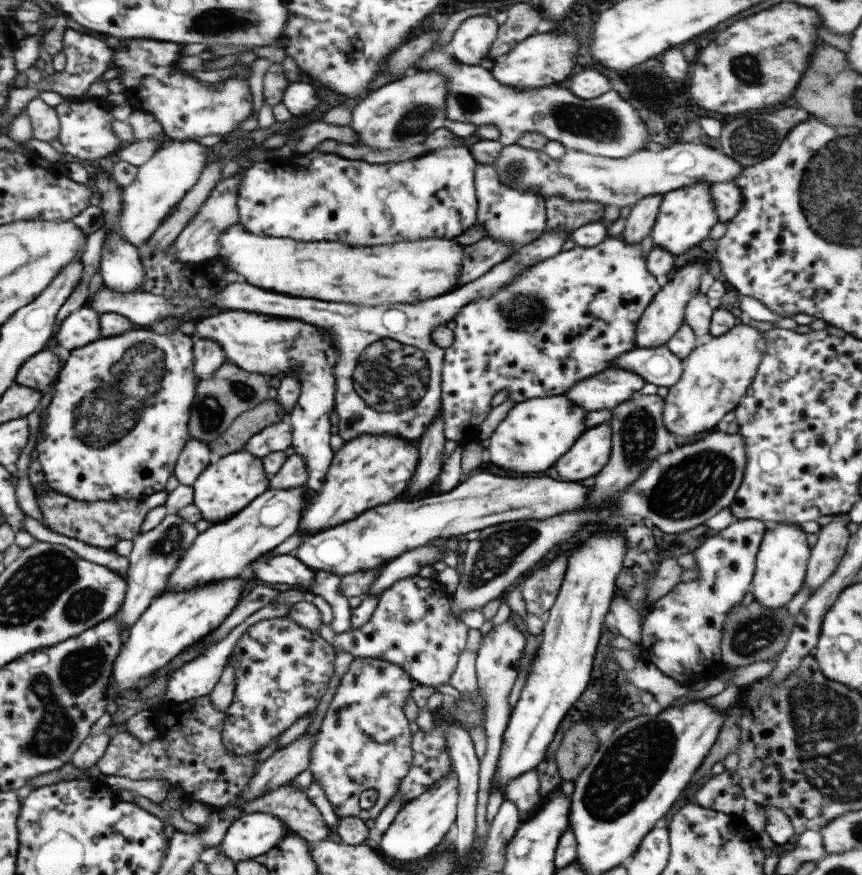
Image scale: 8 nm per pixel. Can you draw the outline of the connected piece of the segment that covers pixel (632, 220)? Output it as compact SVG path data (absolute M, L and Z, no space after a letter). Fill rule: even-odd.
M646 196L626 211L626 226L621 232L626 244L641 244L650 234L651 228L660 214L662 196Z

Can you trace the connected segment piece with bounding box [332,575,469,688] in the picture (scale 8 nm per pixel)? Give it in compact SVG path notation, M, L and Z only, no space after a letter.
M419 575L400 579L394 582L389 589L384 590L378 597L378 602L372 618L356 628L350 626L346 632L334 636L332 646L334 652L348 652L353 658L378 658L378 660L388 660L396 666L400 666L412 681L428 686L448 685L450 676L458 666L458 659L462 652L466 650L468 626L460 619L454 618L450 610L450 595L440 588L437 579L420 578Z

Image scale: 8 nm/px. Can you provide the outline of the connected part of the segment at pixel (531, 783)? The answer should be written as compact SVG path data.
M536 769L528 770L520 774L516 780L512 780L508 786L504 786L504 800L514 802L522 814L530 816L543 802L539 786L540 781Z

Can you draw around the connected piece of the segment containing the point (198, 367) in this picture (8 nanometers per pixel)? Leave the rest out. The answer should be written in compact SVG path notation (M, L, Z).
M191 335L191 338L194 346L193 372L197 380L207 378L224 364L226 354L218 342L212 342L206 338L202 340L194 335Z

